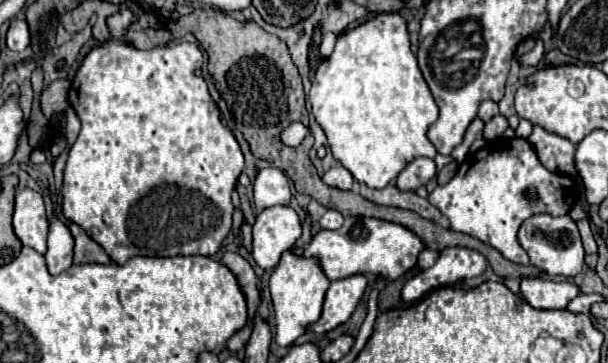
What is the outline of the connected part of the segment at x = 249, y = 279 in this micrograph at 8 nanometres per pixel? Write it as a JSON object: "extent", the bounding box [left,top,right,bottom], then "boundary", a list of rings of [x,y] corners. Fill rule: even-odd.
{"extent":[223,252,261,322],"boundary":[[[225,252],[223,264],[237,276],[241,290],[245,292],[245,298],[249,304],[249,322],[253,322],[257,308],[259,308],[259,302],[261,302],[261,296],[257,290],[257,274],[253,272],[251,264],[239,252]]]}

